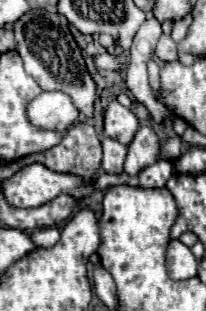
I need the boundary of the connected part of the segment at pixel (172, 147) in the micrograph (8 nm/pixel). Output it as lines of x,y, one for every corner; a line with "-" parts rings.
180,137
168,139
162,145
162,159
176,159
176,157
180,157

